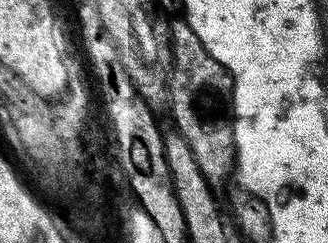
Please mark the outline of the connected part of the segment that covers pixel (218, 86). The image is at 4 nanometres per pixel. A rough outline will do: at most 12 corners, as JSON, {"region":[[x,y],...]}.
{"region":[[172,22],[174,128],[209,180],[234,166],[228,71]]}

